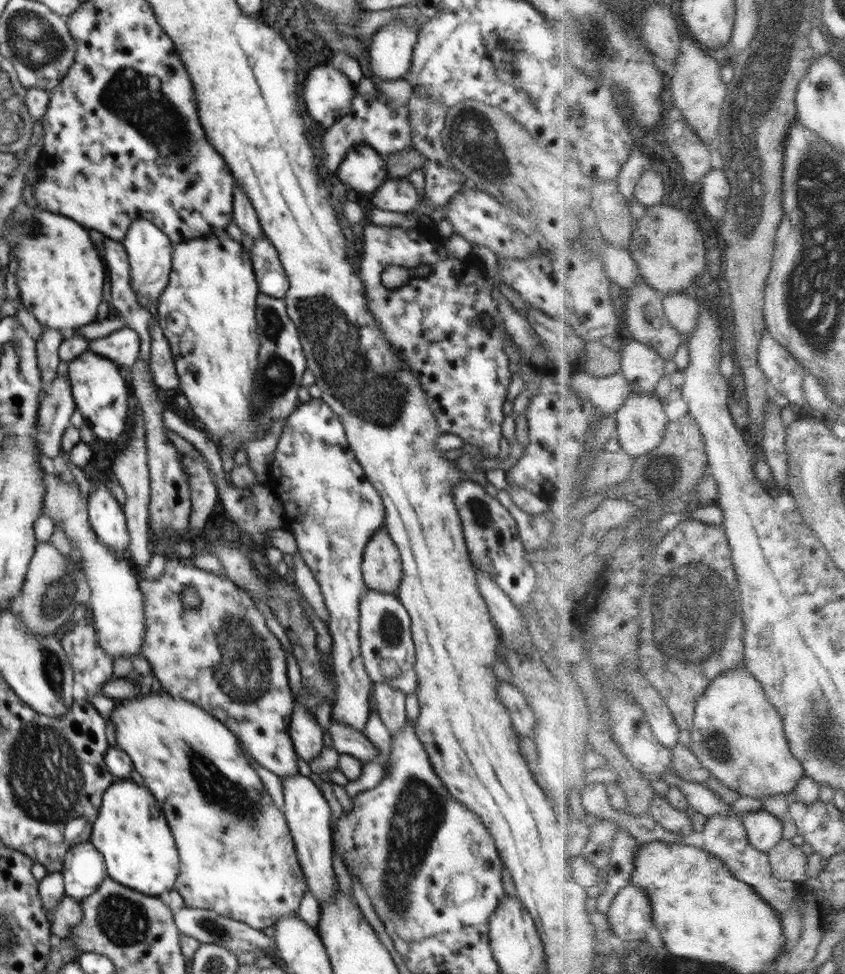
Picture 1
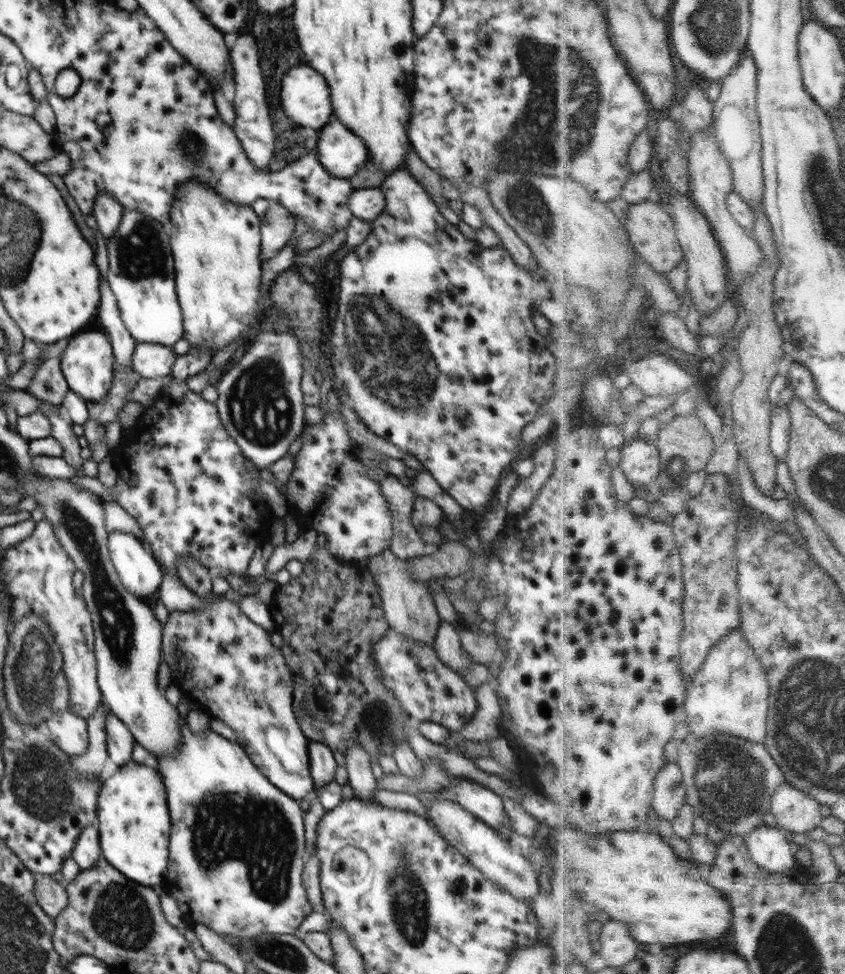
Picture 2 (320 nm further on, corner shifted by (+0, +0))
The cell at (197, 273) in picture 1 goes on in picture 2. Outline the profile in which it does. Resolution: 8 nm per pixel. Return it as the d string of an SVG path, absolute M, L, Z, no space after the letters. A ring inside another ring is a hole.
M188 181L182 185L170 205L167 231L175 266L175 287L183 316L182 338L189 341L190 348L210 350L214 356L224 346L234 344L242 334L252 337L260 321L257 310L262 278L261 219L250 205L227 201L202 181Z

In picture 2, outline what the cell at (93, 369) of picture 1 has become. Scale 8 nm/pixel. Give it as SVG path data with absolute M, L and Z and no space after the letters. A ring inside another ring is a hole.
M83 330L76 336L60 355L61 370L66 379L69 391L76 392L85 401L106 402L108 392L112 390L115 374L115 357L110 340L105 334Z

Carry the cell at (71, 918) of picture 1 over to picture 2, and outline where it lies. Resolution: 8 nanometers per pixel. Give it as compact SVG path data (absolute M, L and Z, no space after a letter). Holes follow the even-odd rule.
M52 875L36 877L34 894L41 909L53 919L55 919L68 904L65 885L54 882Z

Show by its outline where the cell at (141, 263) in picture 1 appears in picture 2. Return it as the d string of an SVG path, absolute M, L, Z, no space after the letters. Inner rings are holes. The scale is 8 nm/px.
M123 209L115 235L107 240L107 281L115 294L120 316L138 343L171 347L184 335L182 309L175 287L175 266L167 227L144 213Z

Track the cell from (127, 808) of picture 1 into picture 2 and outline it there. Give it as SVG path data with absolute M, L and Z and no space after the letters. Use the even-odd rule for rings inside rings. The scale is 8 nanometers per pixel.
M133 759L106 778L99 788L96 824L103 857L125 878L155 889L165 885L168 866L171 817L166 789L156 764L137 763Z

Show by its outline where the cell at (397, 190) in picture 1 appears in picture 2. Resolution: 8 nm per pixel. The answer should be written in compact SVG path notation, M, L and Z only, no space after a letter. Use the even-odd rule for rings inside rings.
M356 186L350 195L348 204L354 217L373 222L377 216L382 214L386 199L379 187L360 189Z

